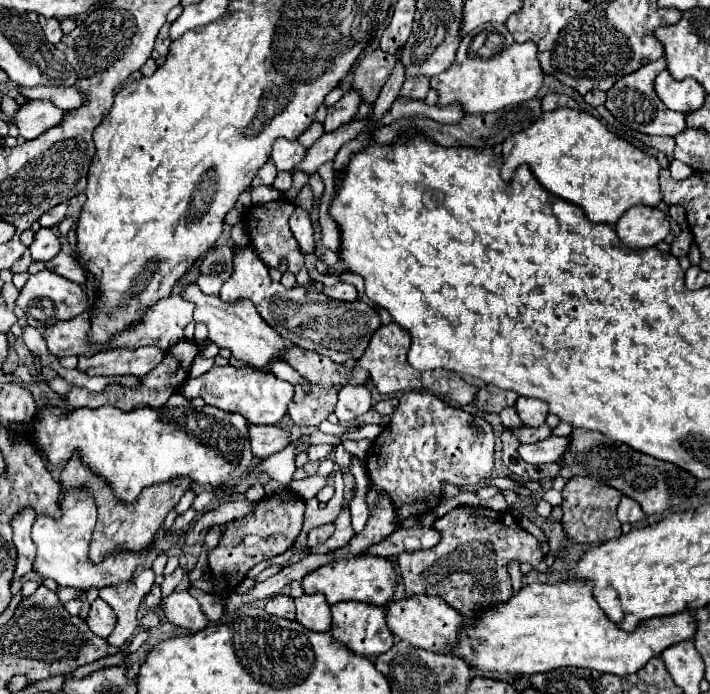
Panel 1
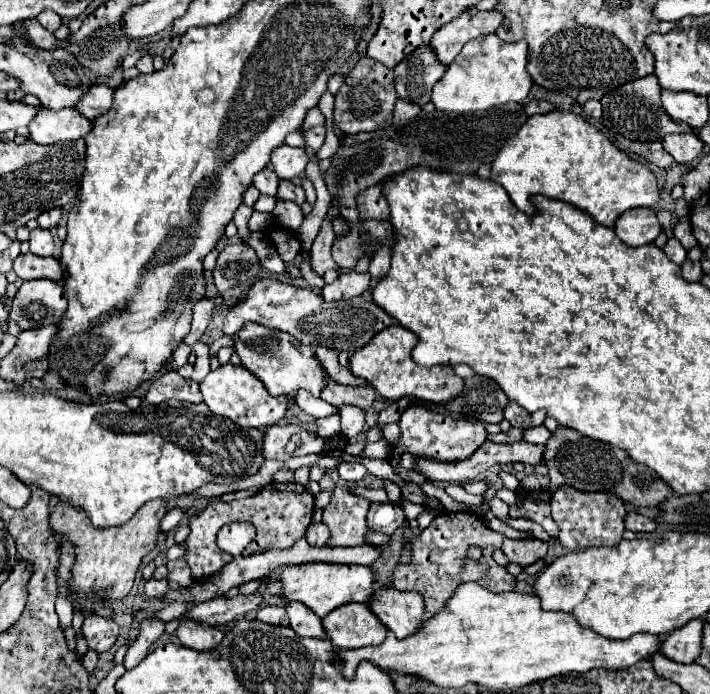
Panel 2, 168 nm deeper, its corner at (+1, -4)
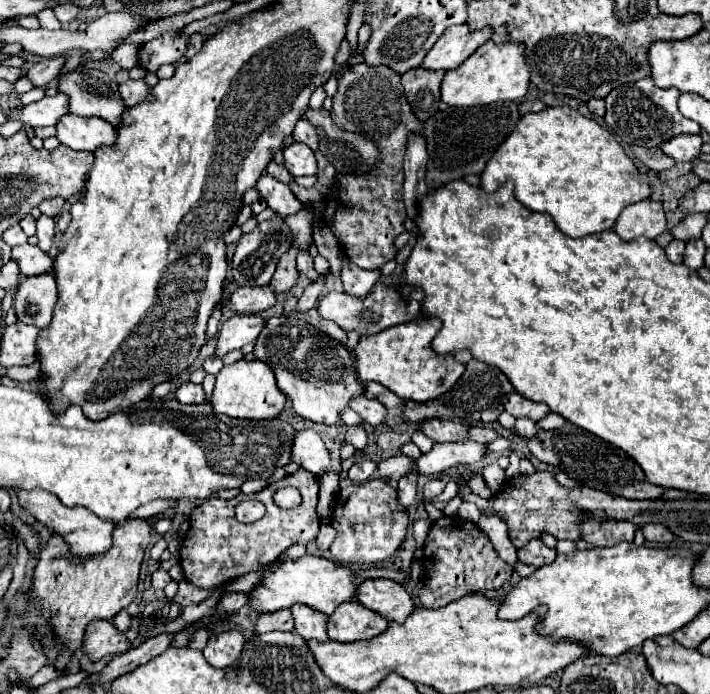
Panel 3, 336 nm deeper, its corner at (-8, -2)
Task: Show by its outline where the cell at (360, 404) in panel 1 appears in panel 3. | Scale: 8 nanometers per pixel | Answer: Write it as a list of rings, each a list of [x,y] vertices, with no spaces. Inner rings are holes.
[[[350,426],[348,432],[344,434],[344,442],[346,444],[352,444],[358,452],[362,452],[368,444],[368,436],[364,432],[364,426]]]

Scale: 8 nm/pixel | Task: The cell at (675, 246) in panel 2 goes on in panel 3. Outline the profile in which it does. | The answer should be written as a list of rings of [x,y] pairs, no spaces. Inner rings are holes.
[[[672,240],[666,248],[666,256],[670,262],[674,264],[682,264],[682,256],[684,256],[684,242],[682,240]]]

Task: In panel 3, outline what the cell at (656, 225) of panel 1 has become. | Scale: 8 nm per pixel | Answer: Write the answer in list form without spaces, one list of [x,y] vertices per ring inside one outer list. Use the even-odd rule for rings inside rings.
[[[642,200],[628,206],[616,220],[614,232],[626,242],[638,236],[654,240],[656,236],[666,232],[666,216],[662,204],[654,200]]]

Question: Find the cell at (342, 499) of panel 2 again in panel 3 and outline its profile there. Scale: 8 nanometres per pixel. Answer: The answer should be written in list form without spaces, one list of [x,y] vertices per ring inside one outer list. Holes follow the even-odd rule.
[[[372,478],[364,484],[348,484],[338,492],[336,506],[330,518],[332,526],[336,528],[336,538],[330,546],[330,558],[338,564],[376,564],[390,558],[404,542],[406,528],[408,528],[408,512],[398,504],[396,488],[380,478]]]

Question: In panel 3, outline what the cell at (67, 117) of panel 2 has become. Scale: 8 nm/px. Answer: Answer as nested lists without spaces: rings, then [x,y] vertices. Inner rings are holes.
[[[66,114],[56,124],[56,138],[70,146],[72,150],[88,150],[94,152],[100,146],[116,144],[116,130],[112,124],[100,118],[84,118],[76,114]]]

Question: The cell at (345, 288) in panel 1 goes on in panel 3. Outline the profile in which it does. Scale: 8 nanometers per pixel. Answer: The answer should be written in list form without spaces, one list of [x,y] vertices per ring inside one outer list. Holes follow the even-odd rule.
[[[348,258],[342,264],[342,284],[344,284],[344,292],[350,296],[366,296],[370,294],[372,286],[376,284],[376,280],[380,280],[380,270],[360,270],[358,266],[352,266],[352,262],[348,262]]]

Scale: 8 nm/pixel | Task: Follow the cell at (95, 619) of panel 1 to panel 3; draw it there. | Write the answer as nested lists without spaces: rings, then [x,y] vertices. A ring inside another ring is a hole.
[[[90,622],[86,626],[82,650],[90,658],[90,662],[98,662],[110,654],[122,654],[132,648],[132,642],[116,630],[112,622]]]

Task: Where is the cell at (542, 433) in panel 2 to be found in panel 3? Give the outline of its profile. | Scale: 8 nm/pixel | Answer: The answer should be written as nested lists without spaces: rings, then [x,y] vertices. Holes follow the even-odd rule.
[[[518,418],[516,424],[514,424],[514,428],[516,428],[516,432],[522,434],[524,438],[532,438],[532,434],[538,432],[538,430],[536,430],[536,424],[534,424],[532,420],[528,420],[528,418]]]

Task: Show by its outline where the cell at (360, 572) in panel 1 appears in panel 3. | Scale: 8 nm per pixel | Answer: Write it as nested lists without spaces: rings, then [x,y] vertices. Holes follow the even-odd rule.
[[[306,554],[296,560],[284,558],[278,564],[272,564],[272,568],[264,568],[260,584],[248,592],[248,606],[266,614],[282,608],[292,608],[294,604],[306,604],[330,616],[338,604],[352,600],[354,594],[356,576],[348,566]]]

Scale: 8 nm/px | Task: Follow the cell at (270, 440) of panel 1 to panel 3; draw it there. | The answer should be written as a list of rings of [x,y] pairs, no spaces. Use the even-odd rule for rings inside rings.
[[[302,430],[294,438],[292,460],[298,466],[310,470],[314,476],[320,476],[324,470],[328,470],[330,454],[328,454],[322,438],[314,430]]]

